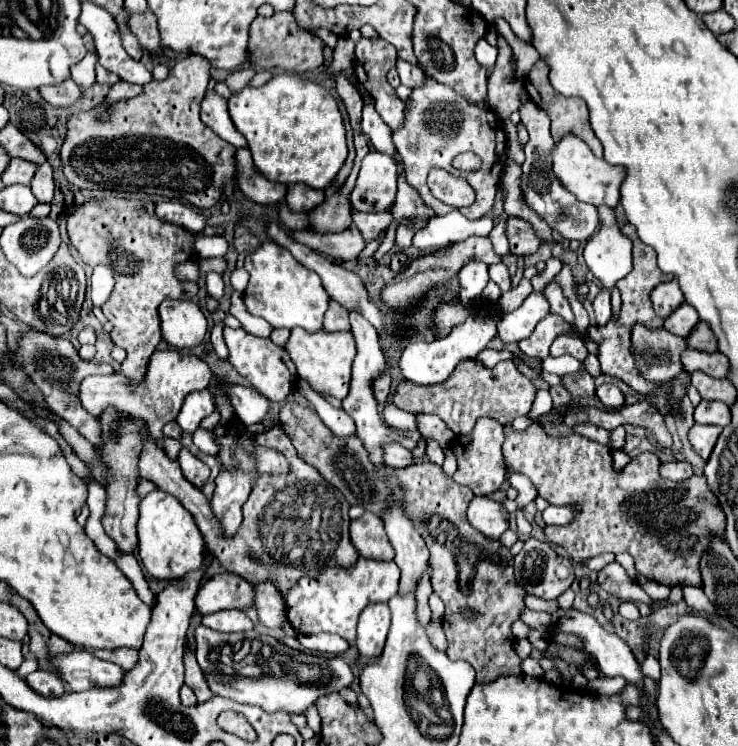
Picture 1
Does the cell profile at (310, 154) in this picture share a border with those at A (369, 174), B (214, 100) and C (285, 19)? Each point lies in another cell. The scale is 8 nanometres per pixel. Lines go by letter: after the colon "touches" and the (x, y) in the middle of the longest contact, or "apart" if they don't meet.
A: apart
B: touches (235, 125)
C: touches (291, 73)

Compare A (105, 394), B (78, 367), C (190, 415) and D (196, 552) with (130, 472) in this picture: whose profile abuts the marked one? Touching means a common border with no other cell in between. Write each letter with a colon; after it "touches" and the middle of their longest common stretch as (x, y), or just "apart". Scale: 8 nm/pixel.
A: touches (119, 411)
B: touches (101, 433)
C: apart
D: touches (136, 523)

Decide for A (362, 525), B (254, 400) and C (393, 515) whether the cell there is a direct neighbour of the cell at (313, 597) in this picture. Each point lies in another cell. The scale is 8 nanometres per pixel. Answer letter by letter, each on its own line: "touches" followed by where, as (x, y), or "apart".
A: touches (375, 559)
B: apart
C: touches (400, 574)

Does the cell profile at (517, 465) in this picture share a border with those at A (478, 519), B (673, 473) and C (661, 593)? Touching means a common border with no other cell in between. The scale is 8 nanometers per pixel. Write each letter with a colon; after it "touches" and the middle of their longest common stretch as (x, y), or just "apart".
A: apart
B: touches (672, 480)
C: touches (654, 580)

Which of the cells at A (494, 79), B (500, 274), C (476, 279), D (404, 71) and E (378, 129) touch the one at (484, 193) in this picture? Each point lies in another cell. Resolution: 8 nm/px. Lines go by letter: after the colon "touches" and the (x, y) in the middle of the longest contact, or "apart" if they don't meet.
A: touches (495, 113)
B: apart
C: apart
D: touches (421, 85)
E: touches (397, 152)

